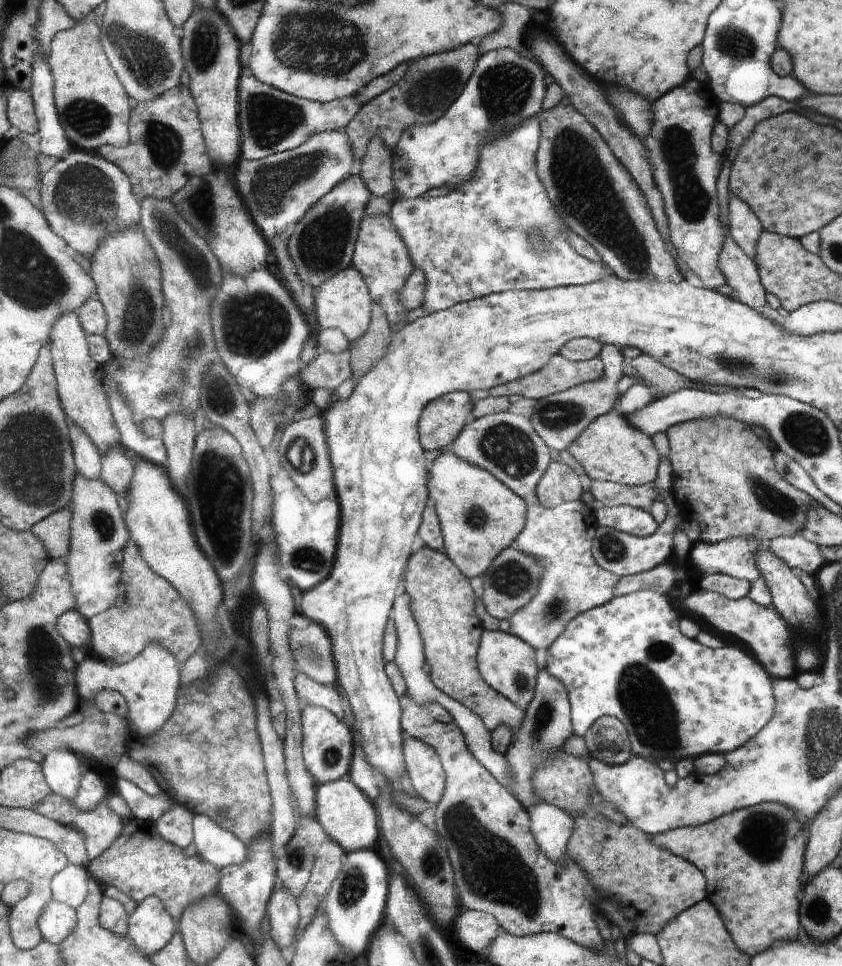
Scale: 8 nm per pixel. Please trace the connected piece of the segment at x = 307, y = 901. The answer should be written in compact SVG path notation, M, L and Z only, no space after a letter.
M326 840L316 848L315 866L307 889L297 899L298 909L302 912L300 929L303 932L319 912L328 890L332 888L336 876L342 870L346 852L334 842Z

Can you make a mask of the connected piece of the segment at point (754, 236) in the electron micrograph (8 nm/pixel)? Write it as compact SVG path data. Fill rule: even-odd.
M729 194L728 200L728 231L730 236L746 256L754 258L756 242L763 232L760 220L754 215L750 206L738 198L736 194Z

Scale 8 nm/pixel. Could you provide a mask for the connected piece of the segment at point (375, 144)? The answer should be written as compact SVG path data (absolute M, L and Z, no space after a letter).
M372 138L367 154L361 159L361 178L376 198L393 199L394 180L392 151L384 146L380 138Z

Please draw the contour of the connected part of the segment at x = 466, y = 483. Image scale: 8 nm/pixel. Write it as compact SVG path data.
M451 451L442 454L430 464L431 481L428 482L435 510L438 512L443 539L446 540L445 554L467 578L481 576L488 570L492 560L510 544L526 528L526 500L515 494L510 487L500 482L494 474L483 467L474 466L472 462L464 462L462 458Z

